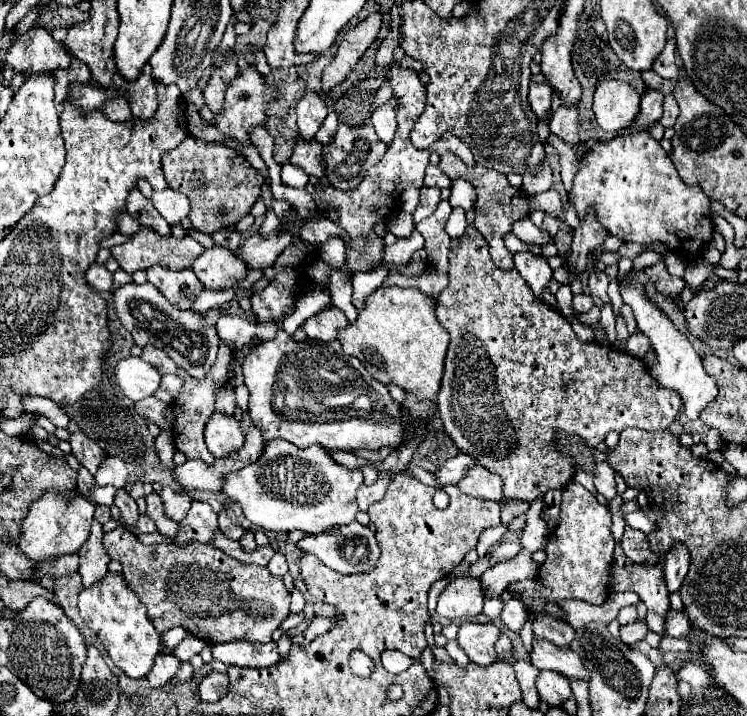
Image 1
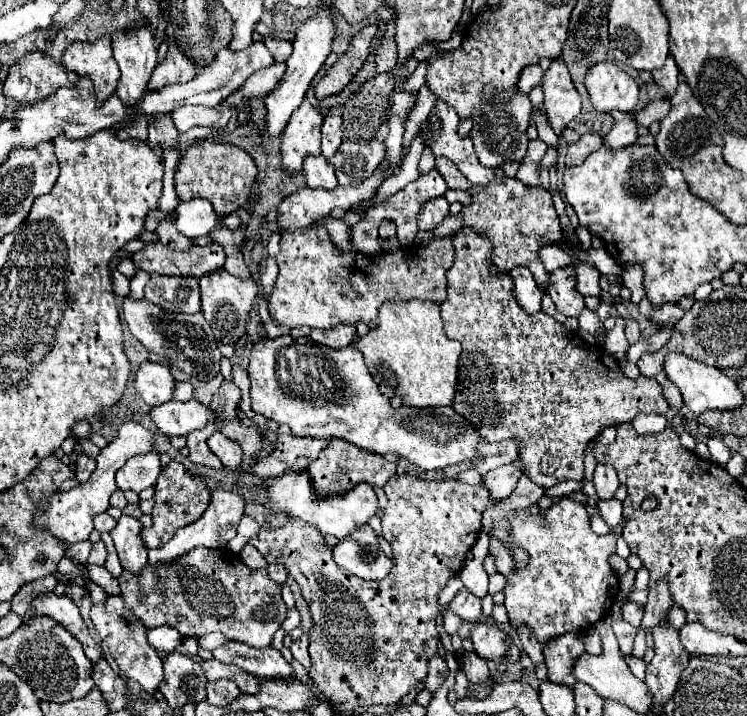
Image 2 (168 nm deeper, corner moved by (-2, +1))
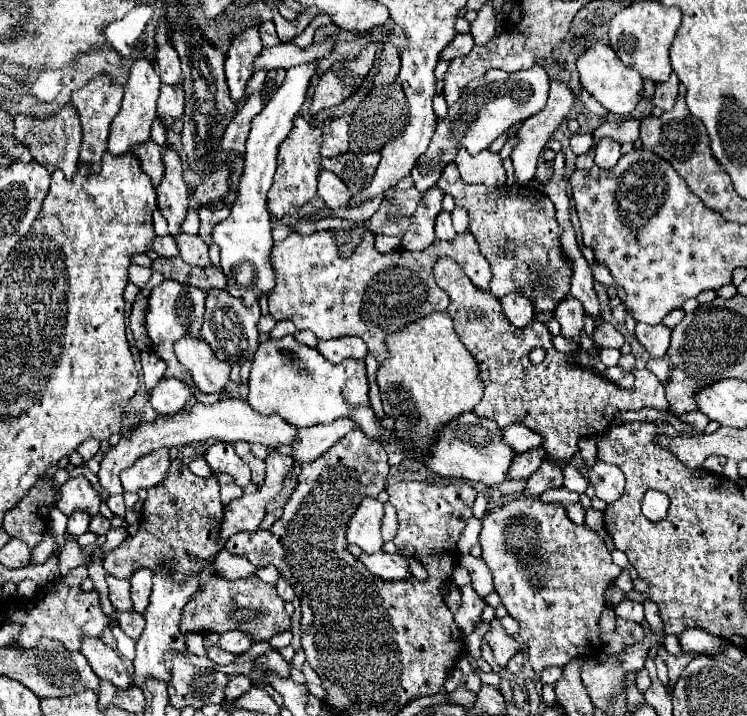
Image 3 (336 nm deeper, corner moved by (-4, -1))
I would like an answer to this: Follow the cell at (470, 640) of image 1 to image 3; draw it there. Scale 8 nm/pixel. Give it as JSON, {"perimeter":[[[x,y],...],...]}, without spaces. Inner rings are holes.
{"perimeter":[[[493,620],[491,622],[491,630],[485,634],[485,640],[491,646],[493,656],[495,656],[495,662],[499,666],[505,666],[509,662],[509,658],[515,652],[519,652],[519,648],[521,648],[519,642],[503,630],[503,626],[499,624],[499,620]]]}

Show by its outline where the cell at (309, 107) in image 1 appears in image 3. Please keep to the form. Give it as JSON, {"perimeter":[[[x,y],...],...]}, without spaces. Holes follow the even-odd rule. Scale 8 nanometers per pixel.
{"perimeter":[[[295,116],[293,128],[287,140],[279,146],[277,172],[275,172],[275,180],[267,198],[267,208],[271,216],[281,218],[285,214],[291,214],[297,206],[303,206],[317,194],[317,176],[321,170],[319,148],[321,148],[321,130],[305,122],[301,116]]]}

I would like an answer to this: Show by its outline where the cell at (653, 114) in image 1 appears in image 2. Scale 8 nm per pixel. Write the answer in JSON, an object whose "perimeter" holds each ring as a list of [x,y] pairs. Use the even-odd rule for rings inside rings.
{"perimeter":[[[613,112],[611,114],[617,122],[615,126],[603,136],[603,146],[609,150],[619,150],[635,142],[637,138],[637,126],[633,126],[633,116],[625,112]]]}

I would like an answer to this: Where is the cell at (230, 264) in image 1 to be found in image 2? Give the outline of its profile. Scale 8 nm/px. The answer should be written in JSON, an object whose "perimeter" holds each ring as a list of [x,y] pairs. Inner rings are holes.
{"perimeter":[[[221,270],[217,274],[207,274],[199,280],[201,284],[201,312],[205,320],[211,324],[215,340],[223,344],[237,344],[239,338],[247,332],[247,322],[251,318],[253,304],[259,294],[259,286],[253,280],[241,280],[237,276],[231,276],[227,270]]]}

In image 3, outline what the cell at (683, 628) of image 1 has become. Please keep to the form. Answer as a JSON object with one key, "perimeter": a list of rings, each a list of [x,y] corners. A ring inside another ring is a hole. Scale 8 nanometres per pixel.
{"perimeter":[[[701,628],[687,630],[685,634],[679,636],[679,642],[683,652],[687,654],[707,654],[707,656],[725,652],[729,646],[729,642],[723,642],[723,638],[711,636],[707,630],[701,630]]]}

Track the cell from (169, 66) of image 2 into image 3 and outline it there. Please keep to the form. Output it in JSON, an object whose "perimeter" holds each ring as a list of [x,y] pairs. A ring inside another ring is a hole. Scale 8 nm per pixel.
{"perimeter":[[[161,84],[157,112],[159,118],[165,122],[165,126],[171,128],[183,116],[183,104],[185,104],[185,92],[181,84]]]}

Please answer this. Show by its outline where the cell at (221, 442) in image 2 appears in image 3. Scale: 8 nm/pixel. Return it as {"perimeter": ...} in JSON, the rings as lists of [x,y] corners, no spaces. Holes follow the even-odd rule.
{"perimeter":[[[219,442],[211,444],[211,448],[205,454],[205,460],[213,472],[227,472],[235,478],[235,482],[245,488],[251,482],[251,470],[249,466],[237,456],[231,444]]]}

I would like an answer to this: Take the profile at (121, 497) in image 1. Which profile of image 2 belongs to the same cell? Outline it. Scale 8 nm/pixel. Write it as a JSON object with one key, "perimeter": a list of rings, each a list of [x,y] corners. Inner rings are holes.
{"perimeter":[[[123,514],[117,520],[117,526],[111,530],[123,572],[129,574],[141,574],[147,566],[147,550],[139,538],[141,522]]]}

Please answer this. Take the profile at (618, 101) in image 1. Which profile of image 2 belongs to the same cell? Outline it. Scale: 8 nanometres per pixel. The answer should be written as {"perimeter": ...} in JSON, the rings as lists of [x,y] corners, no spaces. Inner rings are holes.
{"perimeter":[[[599,62],[585,74],[585,88],[599,112],[633,112],[639,98],[637,82],[613,62]]]}

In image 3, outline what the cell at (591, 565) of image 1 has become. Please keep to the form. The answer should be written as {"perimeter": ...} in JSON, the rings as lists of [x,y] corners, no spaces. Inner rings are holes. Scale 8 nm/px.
{"perimeter":[[[521,498],[503,508],[495,508],[483,518],[479,542],[483,548],[481,558],[493,574],[495,590],[499,592],[503,606],[519,622],[519,638],[525,638],[535,678],[539,678],[539,672],[545,666],[565,666],[577,652],[583,656],[601,652],[603,642],[597,632],[597,620],[607,606],[605,592],[621,574],[621,568],[613,564],[609,550],[597,532],[585,524],[571,522],[561,504],[543,504],[539,498]]]}

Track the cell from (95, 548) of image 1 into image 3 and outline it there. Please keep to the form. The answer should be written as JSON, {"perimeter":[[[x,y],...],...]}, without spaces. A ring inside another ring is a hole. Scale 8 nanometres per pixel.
{"perimeter":[[[107,576],[107,584],[109,584],[109,598],[111,604],[117,610],[133,610],[131,598],[129,598],[129,582],[123,578],[115,578],[115,576]]]}

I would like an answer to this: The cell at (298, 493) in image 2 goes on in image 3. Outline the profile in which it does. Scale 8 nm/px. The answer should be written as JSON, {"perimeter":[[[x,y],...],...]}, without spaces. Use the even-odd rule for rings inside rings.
{"perimeter":[[[375,498],[363,500],[347,524],[345,532],[347,544],[357,544],[367,554],[381,552],[383,546],[383,538],[379,532],[381,518],[383,518],[383,504]]]}

